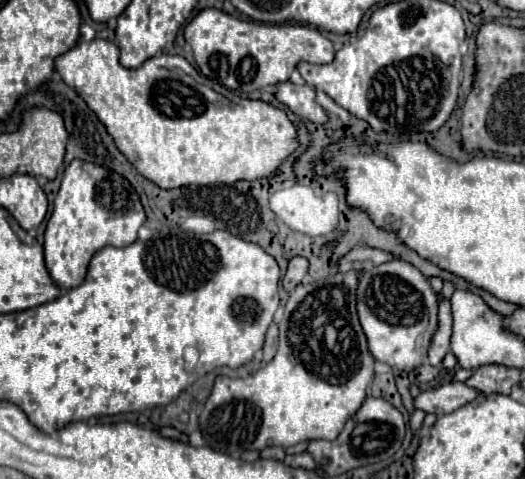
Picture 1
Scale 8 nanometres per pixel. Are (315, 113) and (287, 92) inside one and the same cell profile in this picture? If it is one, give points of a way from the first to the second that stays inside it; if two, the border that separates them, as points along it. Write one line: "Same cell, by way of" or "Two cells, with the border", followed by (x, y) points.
Same cell, by way of (303, 111)

